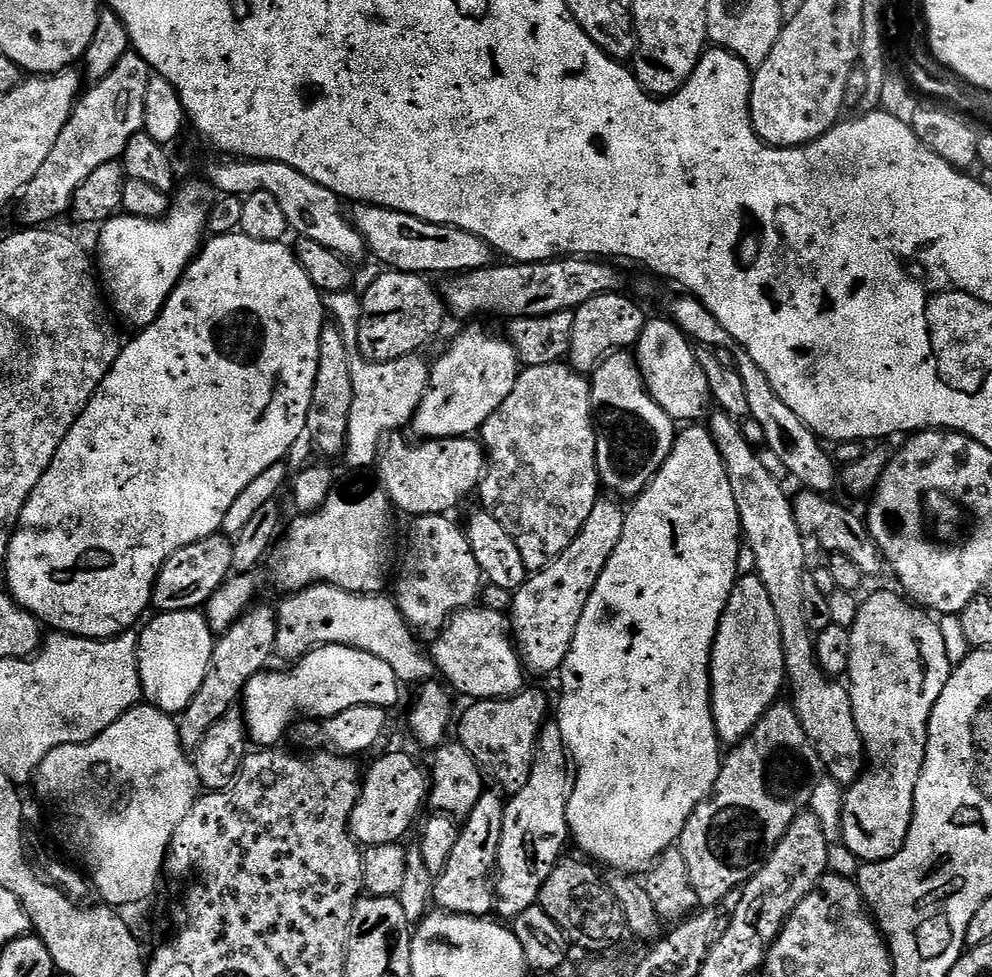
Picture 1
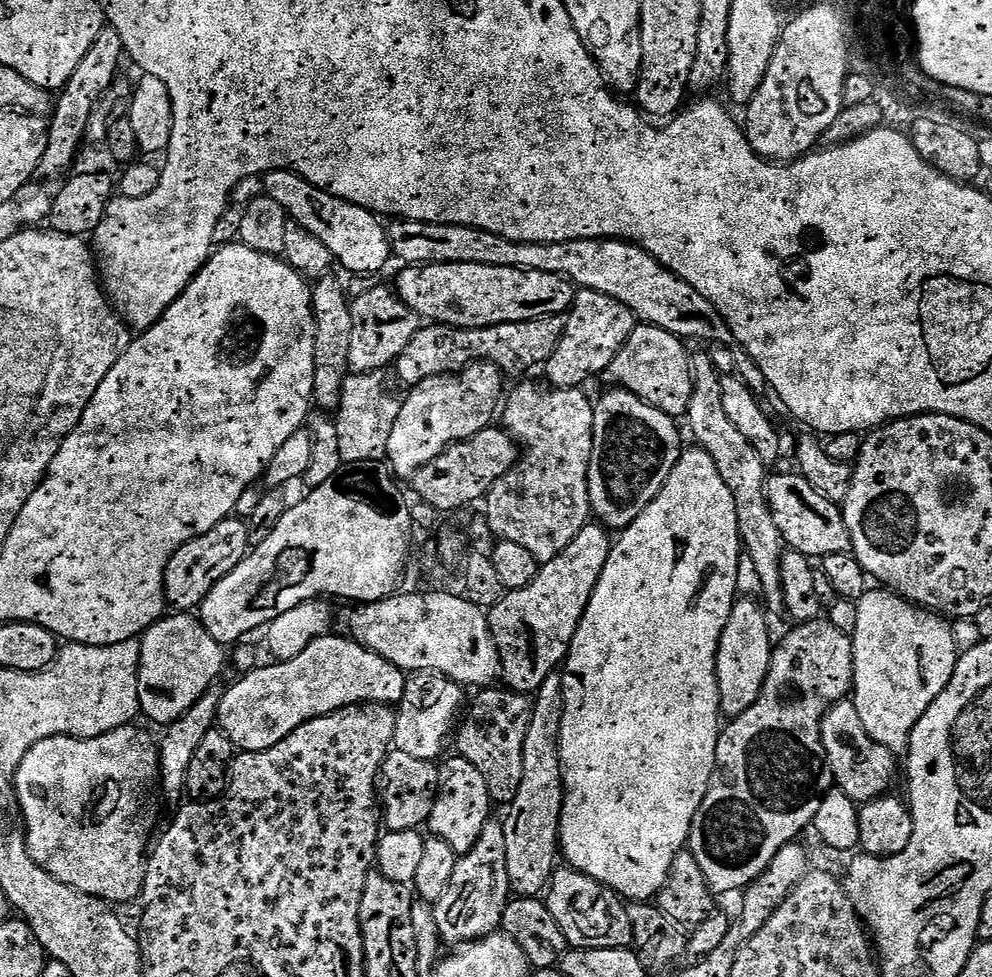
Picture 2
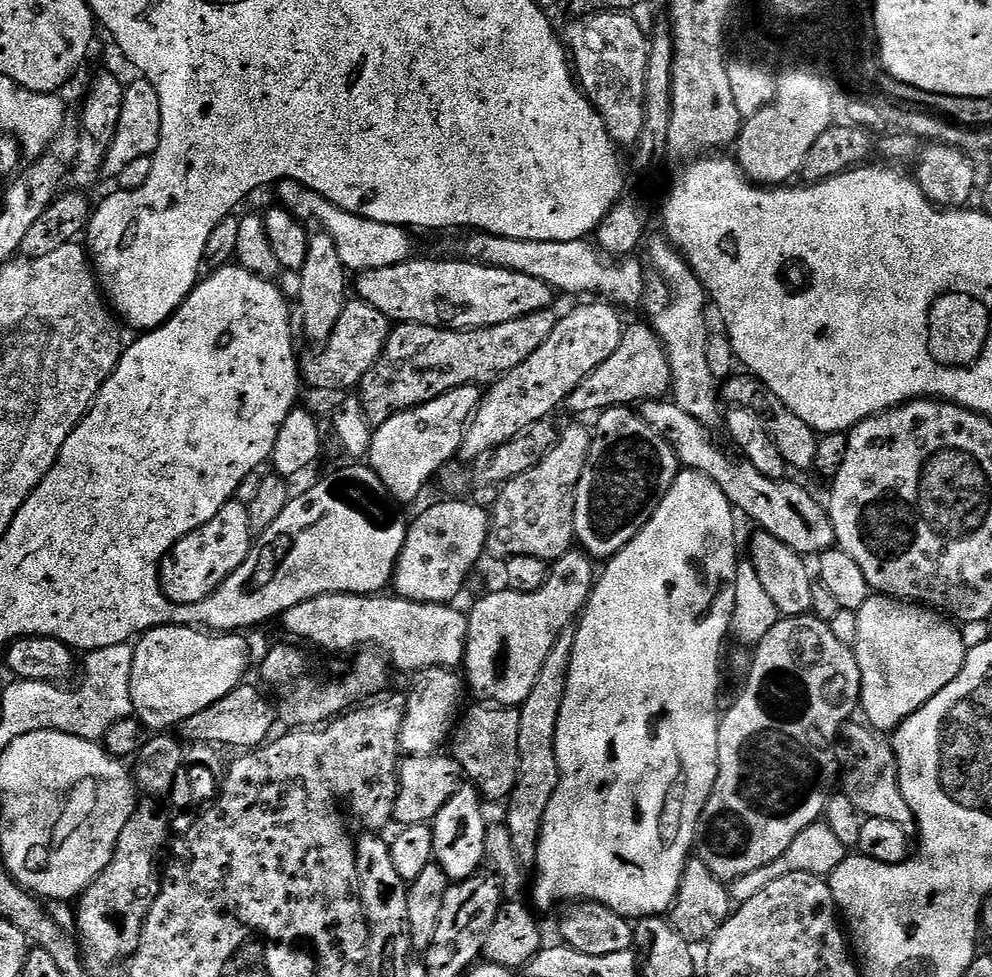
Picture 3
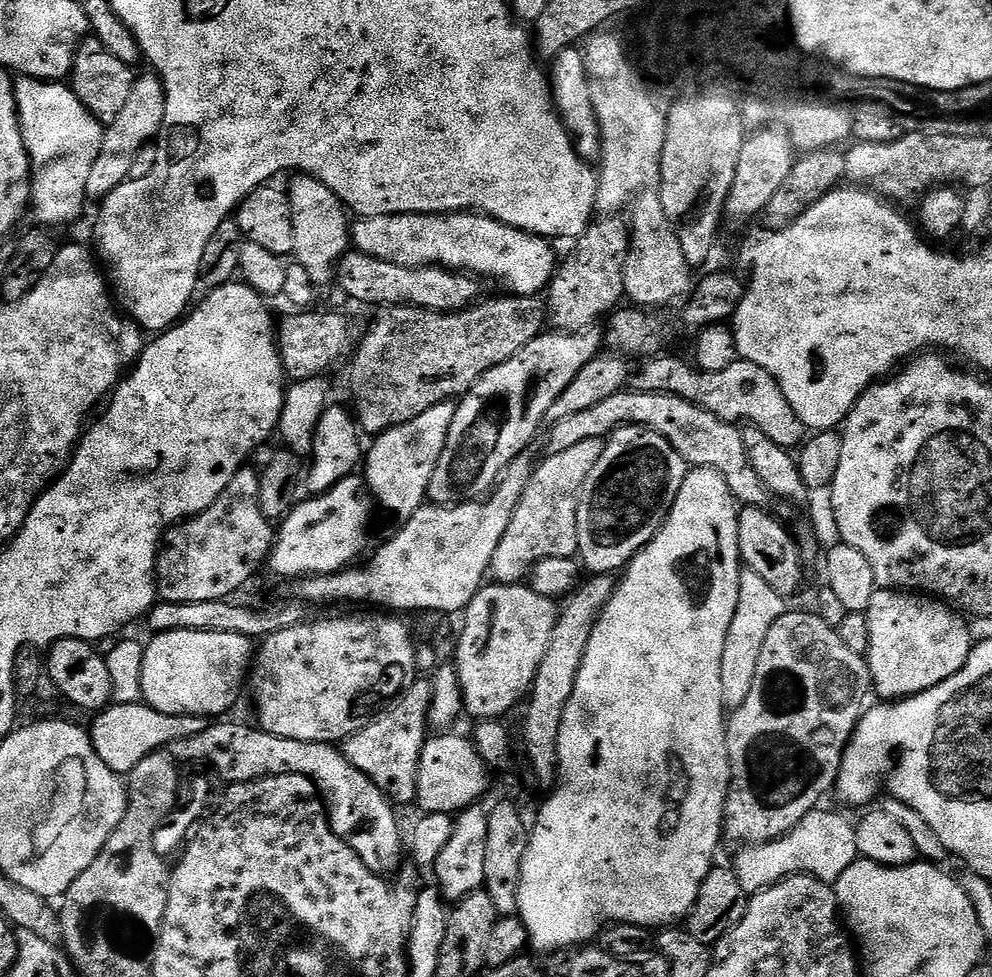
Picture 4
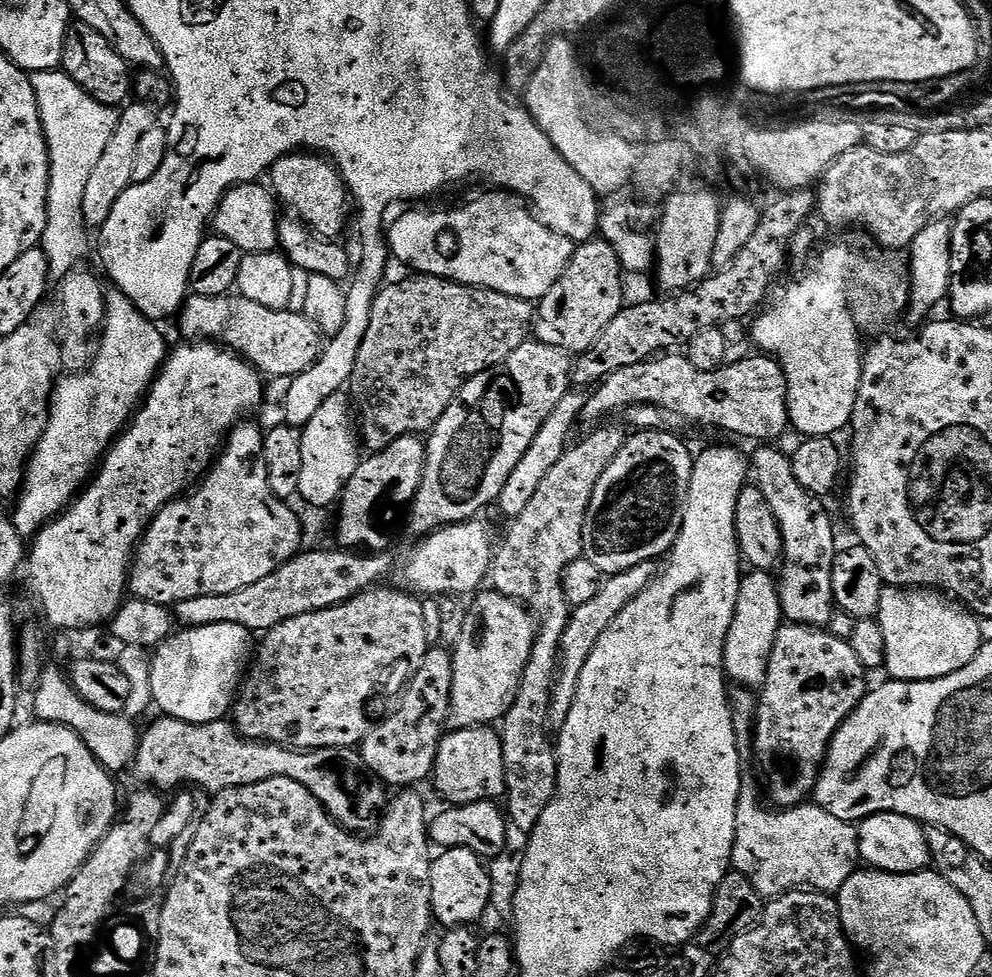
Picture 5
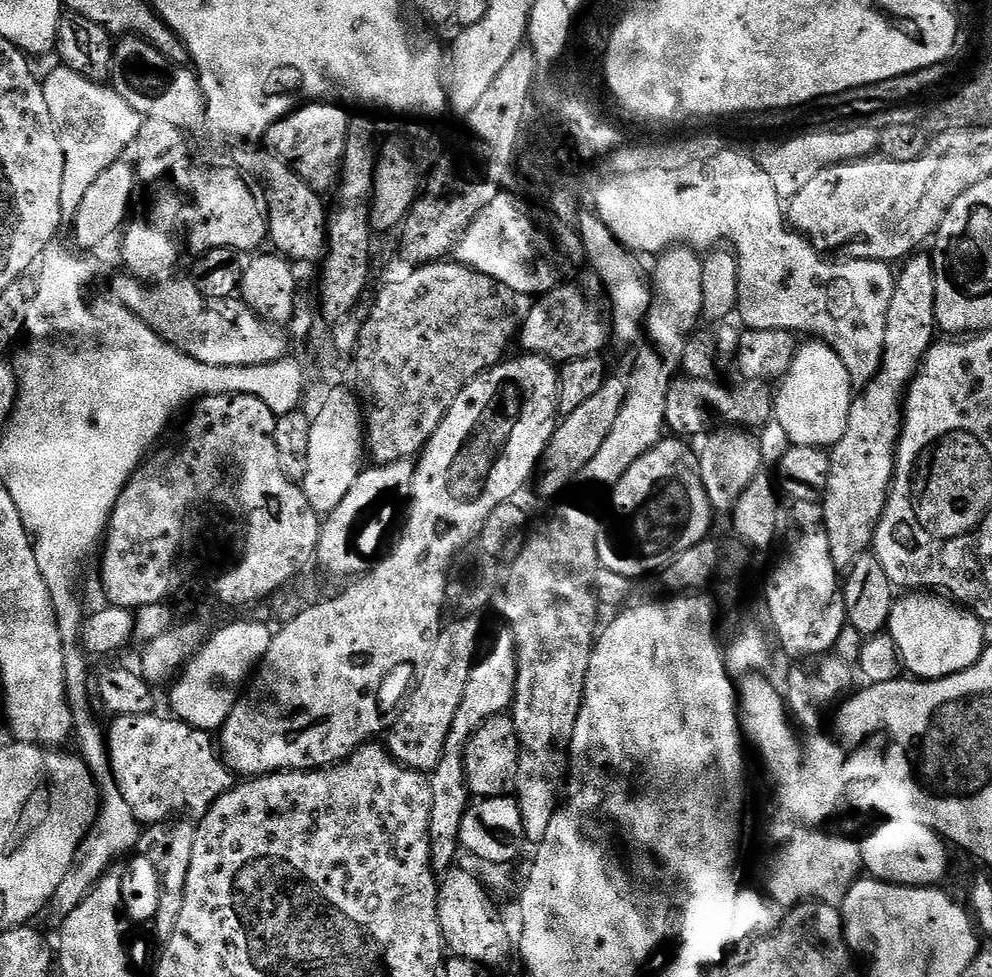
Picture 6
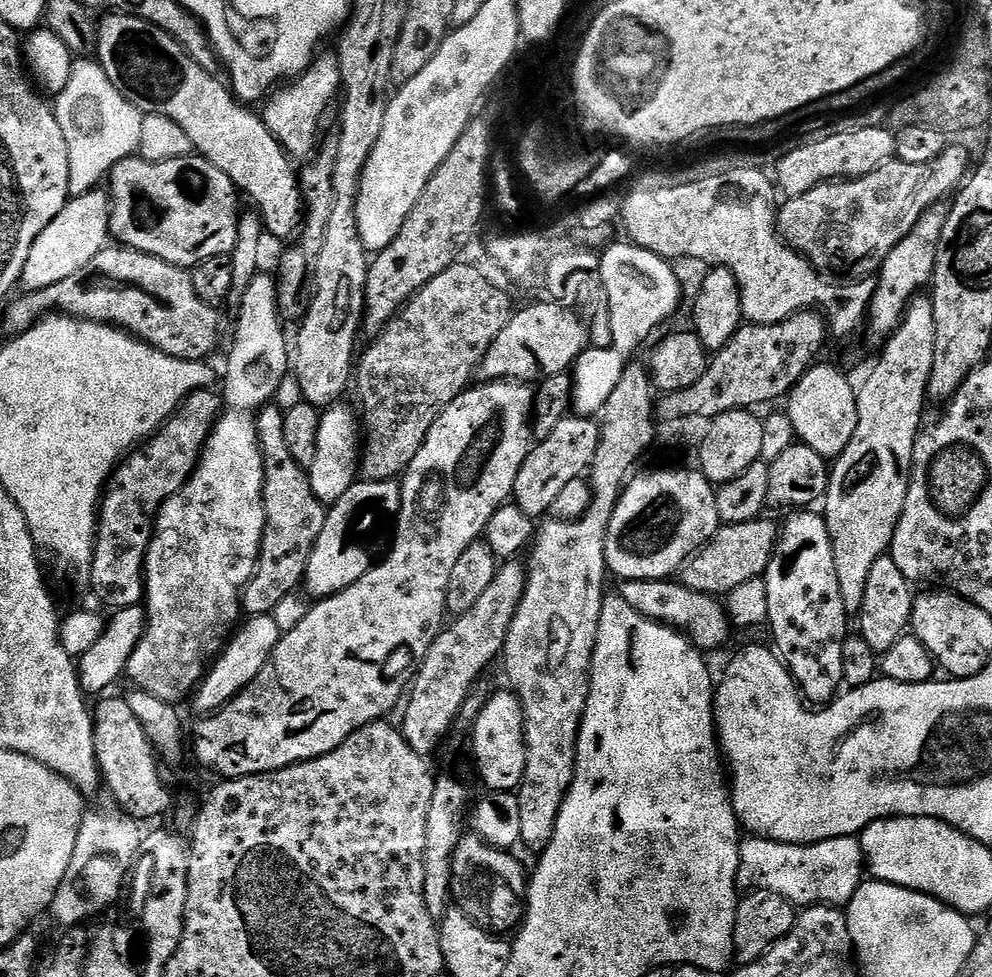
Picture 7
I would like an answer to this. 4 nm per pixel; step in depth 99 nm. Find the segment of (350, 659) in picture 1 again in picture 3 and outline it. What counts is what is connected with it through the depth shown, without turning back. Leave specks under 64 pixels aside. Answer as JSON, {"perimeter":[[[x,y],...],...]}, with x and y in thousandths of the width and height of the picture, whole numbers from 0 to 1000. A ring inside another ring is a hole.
{"perimeter":[[[245,700],[221,715],[215,723],[193,732],[179,743],[180,754],[190,762],[230,762],[238,768],[252,768],[265,763],[278,737],[273,716],[260,704]]]}

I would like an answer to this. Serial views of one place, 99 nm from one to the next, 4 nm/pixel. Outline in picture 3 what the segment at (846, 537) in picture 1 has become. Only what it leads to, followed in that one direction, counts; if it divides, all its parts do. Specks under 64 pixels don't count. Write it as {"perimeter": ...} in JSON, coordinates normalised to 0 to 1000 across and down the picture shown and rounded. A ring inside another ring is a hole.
{"perimeter":[[[676,407],[651,409],[644,415],[646,426],[661,443],[669,447],[669,451],[681,462],[681,469],[691,480],[706,483],[730,503],[743,525],[755,528],[763,537],[763,541],[780,547],[786,555],[799,561],[805,569],[822,570],[835,564],[843,557],[841,538],[837,534],[832,517],[827,516],[806,495],[797,495],[794,489],[773,487],[755,475],[753,470],[746,469],[741,475],[730,464],[730,459],[717,446],[715,435],[709,434],[700,424],[696,424],[681,414]]]}

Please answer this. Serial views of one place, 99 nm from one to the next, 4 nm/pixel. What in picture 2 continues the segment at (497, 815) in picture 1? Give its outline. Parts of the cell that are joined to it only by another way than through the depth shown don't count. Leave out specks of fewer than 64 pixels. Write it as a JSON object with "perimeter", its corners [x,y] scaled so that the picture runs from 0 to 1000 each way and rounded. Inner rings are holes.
{"perimeter":[[[494,837],[486,845],[482,862],[461,879],[458,895],[450,915],[438,923],[438,944],[449,967],[463,968],[495,958],[505,949],[508,929],[514,920],[514,906],[510,890],[510,850],[504,837]]]}

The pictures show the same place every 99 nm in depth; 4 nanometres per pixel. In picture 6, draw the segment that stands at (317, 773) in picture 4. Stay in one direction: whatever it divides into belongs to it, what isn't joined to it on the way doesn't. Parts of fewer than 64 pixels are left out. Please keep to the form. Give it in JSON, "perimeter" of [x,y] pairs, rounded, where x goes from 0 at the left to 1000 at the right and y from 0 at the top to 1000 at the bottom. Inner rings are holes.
{"perimeter":[[[127,729],[118,732],[113,742],[108,742],[107,752],[113,791],[123,809],[123,814],[130,821],[135,837],[145,845],[166,842],[174,833],[189,832],[185,831],[189,827],[195,831],[195,836],[207,835],[210,826],[225,811],[231,811],[236,806],[236,791],[226,781],[226,775],[220,769],[215,750],[205,749],[203,745],[192,743],[185,737],[168,737],[165,733],[157,732],[153,729]]]}

